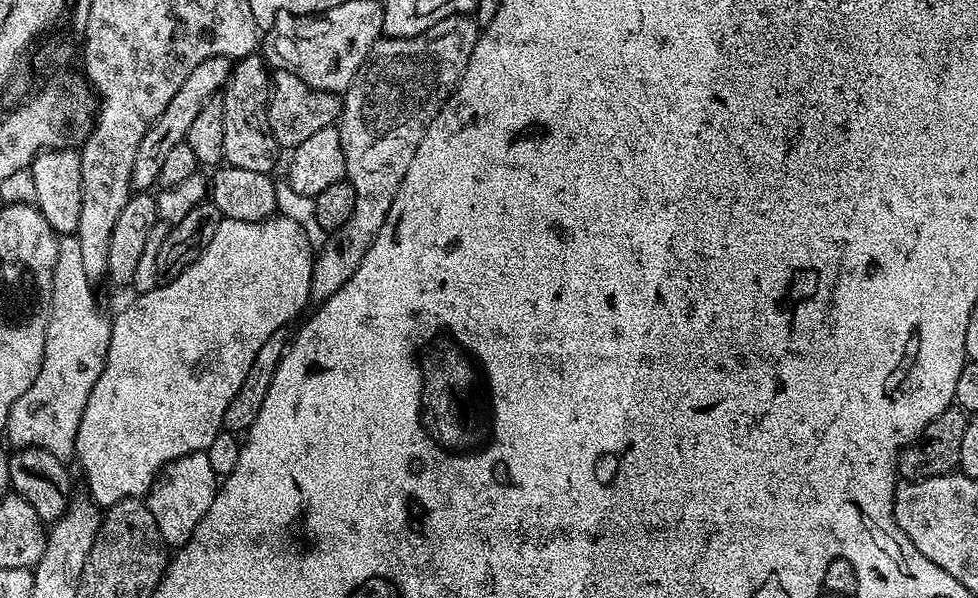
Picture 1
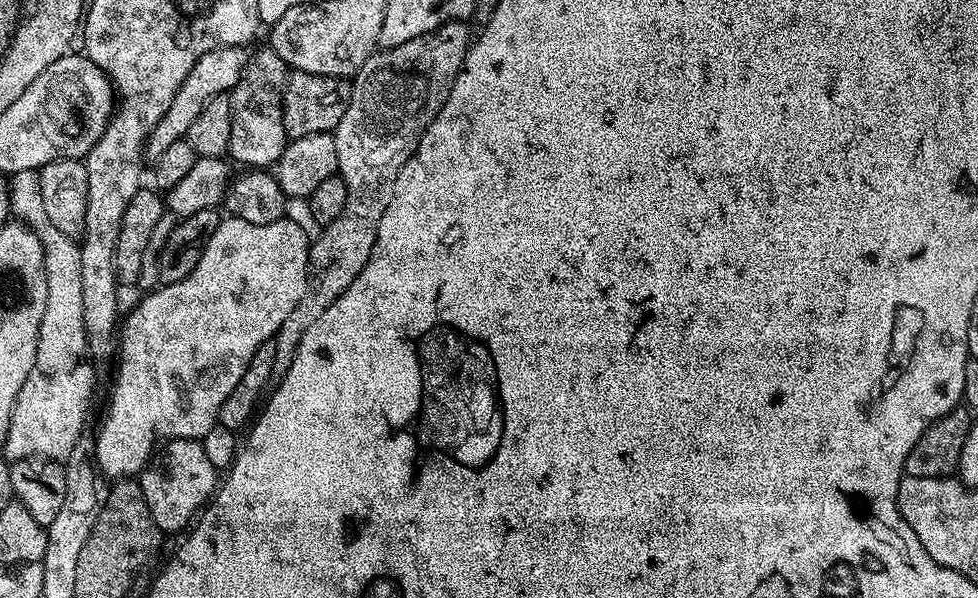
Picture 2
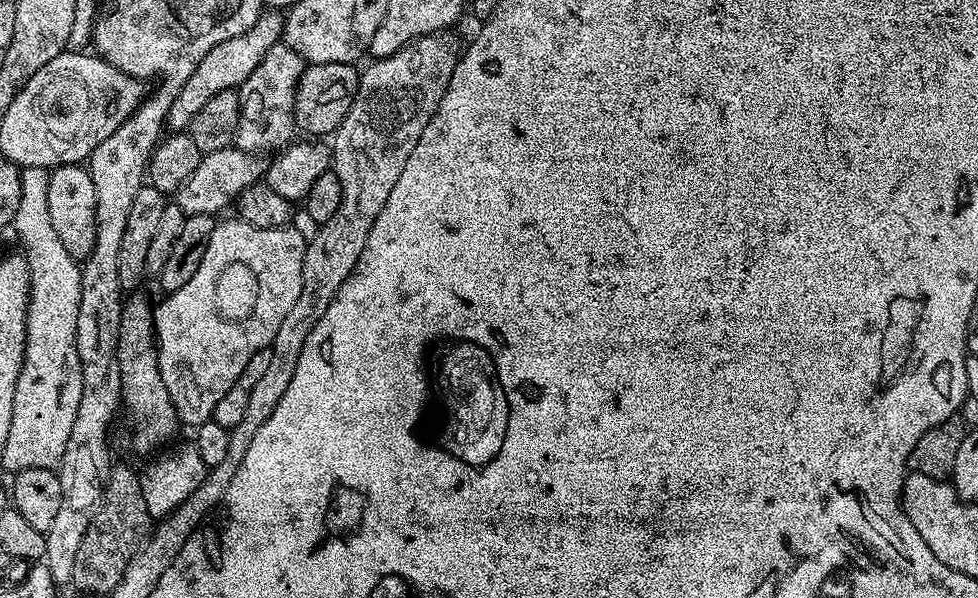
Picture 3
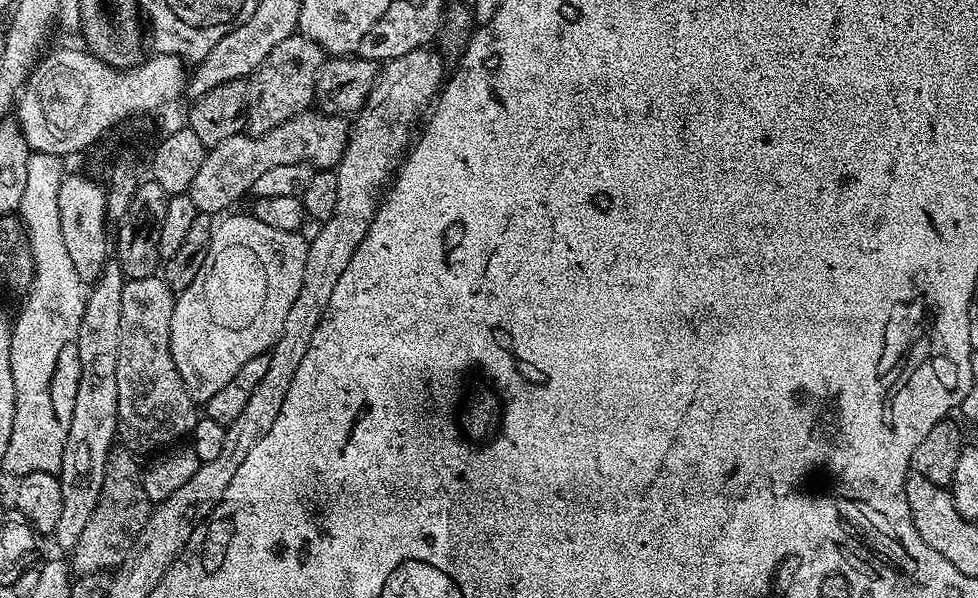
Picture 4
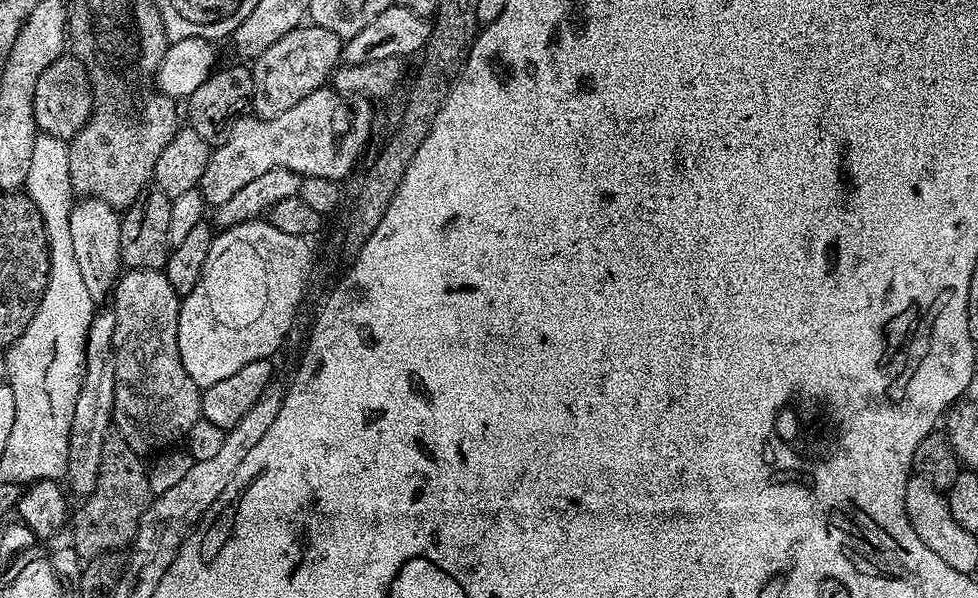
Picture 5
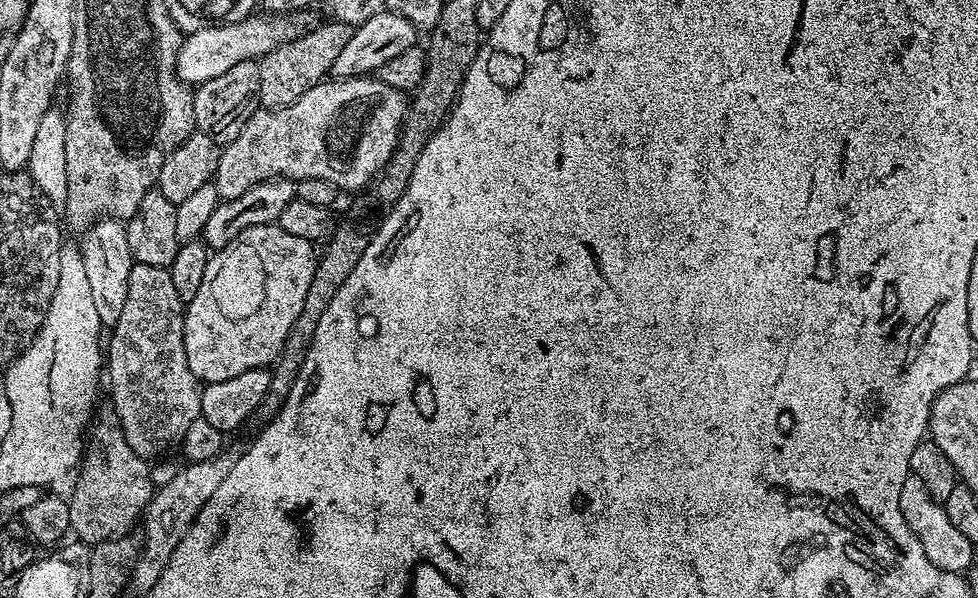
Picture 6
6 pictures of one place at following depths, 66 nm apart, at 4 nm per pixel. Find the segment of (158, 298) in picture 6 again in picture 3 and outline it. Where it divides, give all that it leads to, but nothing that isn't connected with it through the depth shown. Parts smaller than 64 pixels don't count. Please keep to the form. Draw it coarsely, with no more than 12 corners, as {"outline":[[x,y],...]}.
{"outline":[[124,300],[116,359],[132,444],[152,454],[178,417],[160,373],[153,301]]}

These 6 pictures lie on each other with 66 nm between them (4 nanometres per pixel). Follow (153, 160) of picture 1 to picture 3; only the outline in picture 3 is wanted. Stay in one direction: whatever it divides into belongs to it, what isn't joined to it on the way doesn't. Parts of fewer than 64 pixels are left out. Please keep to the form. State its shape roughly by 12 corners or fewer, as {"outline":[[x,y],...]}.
{"outline":[[284,16],[206,50],[168,111],[185,131],[214,94],[239,89],[281,43]]}

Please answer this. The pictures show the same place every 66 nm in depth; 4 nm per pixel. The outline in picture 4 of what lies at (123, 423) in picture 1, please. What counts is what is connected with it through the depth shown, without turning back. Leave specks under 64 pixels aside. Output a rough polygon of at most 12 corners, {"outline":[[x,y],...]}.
{"outline":[[213,227],[170,354],[197,402],[276,345],[308,240]]}

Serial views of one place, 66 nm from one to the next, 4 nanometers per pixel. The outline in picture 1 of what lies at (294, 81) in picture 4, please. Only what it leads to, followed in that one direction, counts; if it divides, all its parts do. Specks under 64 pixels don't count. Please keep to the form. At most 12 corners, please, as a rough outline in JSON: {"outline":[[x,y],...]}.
{"outline":[[241,56],[222,89],[223,163],[271,173],[270,68]]}

